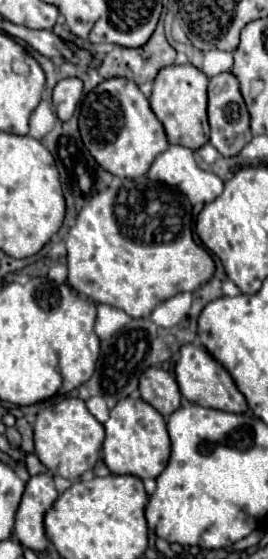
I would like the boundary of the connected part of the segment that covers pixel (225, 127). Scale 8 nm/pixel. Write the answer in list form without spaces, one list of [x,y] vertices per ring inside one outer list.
[[[220,73],[210,79],[208,85],[208,119],[210,119],[210,143],[224,155],[234,157],[242,151],[242,147],[252,139],[250,119],[244,99],[238,89],[238,79],[232,73]]]

